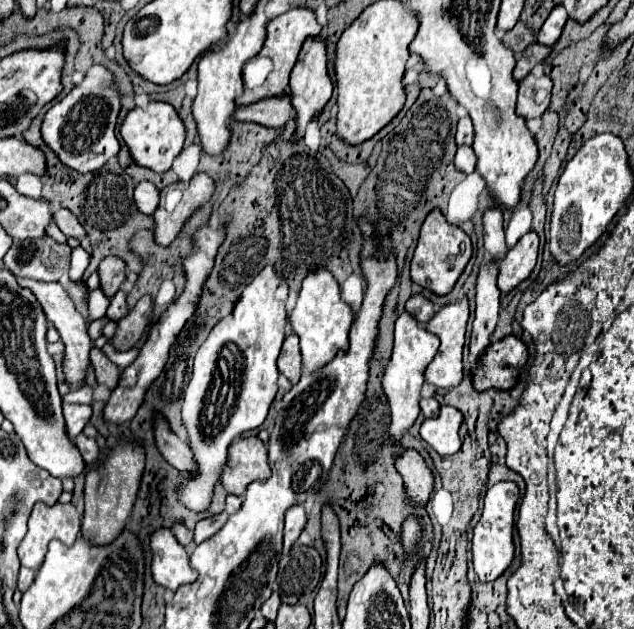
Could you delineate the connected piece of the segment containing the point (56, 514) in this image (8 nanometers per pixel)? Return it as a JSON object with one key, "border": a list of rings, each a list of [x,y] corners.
{"border":[[[35,503],[33,511],[31,511],[31,517],[29,517],[29,531],[25,535],[25,539],[21,541],[19,545],[19,559],[21,559],[21,565],[23,567],[29,567],[33,571],[37,571],[45,559],[45,553],[47,553],[47,545],[51,539],[59,539],[63,541],[65,545],[71,545],[77,535],[81,533],[81,515],[77,513],[75,505],[73,503],[55,503],[55,505],[45,505],[45,503]]]}

